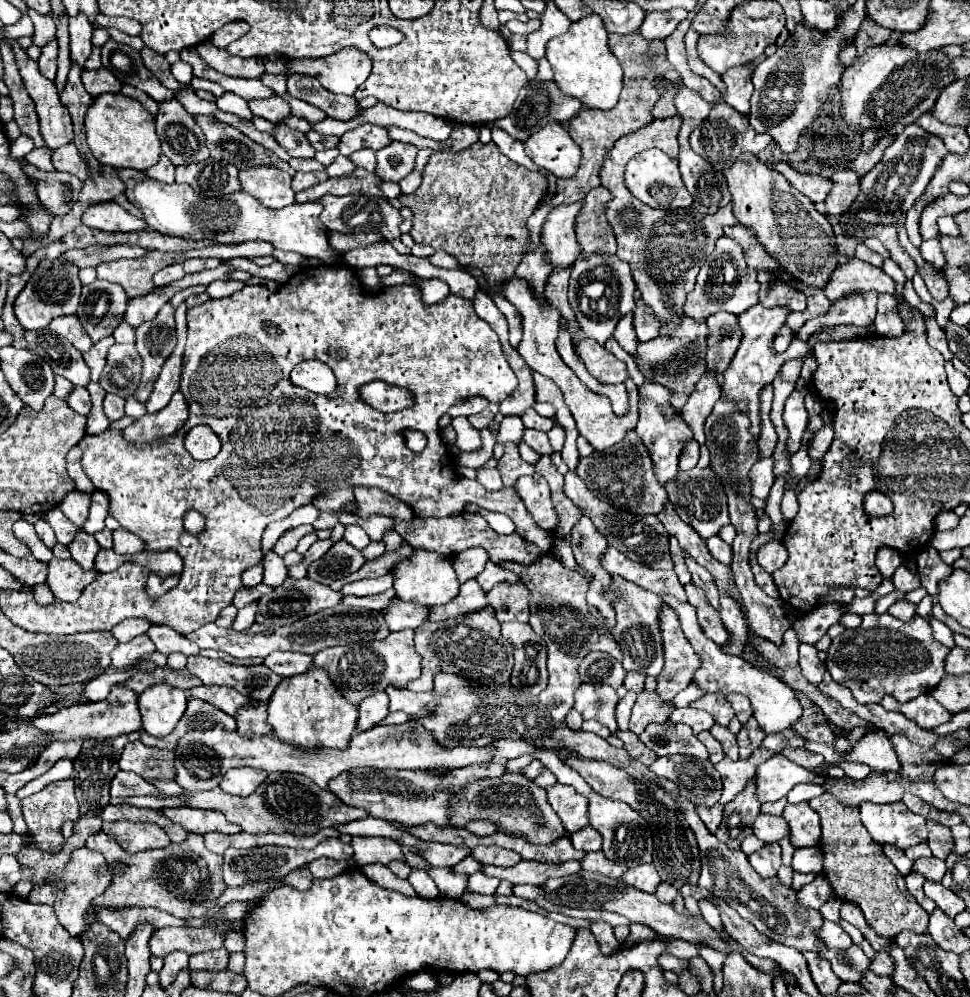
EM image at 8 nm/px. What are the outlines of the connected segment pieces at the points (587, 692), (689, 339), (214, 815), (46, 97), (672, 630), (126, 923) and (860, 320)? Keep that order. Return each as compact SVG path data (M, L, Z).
M584 682L576 692L574 708L584 716L584 720L594 718L610 728L610 732L618 730L618 722L614 720L618 694L608 684L590 684Z
M684 318L678 332L674 332L672 336L658 336L658 338L642 342L638 346L638 356L634 360L638 362L638 366L646 378L654 378L656 382L660 382L662 386L666 386L674 392L672 406L676 410L682 410L688 396L694 392L696 382L706 372L706 360L704 360L706 348L708 348L706 336L708 336L708 328L706 328L704 320Z
M176 806L176 808L162 808L164 816L170 818L174 824L180 824L184 830L194 834L206 834L206 832L222 832L222 834L238 834L242 828L236 824L230 824L222 812L214 810L198 810L188 806Z
M4 38L4 41L10 44L10 48L14 52L14 58L16 58L16 66L18 66L20 76L24 80L24 86L26 86L28 94L32 96L34 104L36 104L36 112L38 112L38 118L40 118L40 134L42 134L46 146L50 150L54 150L54 148L60 148L60 146L72 142L72 138L74 138L74 134L72 134L72 120L70 120L70 114L68 114L66 106L60 102L60 96L58 96L58 90L56 90L54 82L40 74L38 64L34 60L30 60L26 50L16 40Z
M664 606L660 614L660 630L664 644L664 668L658 674L656 692L662 700L672 702L672 698L692 682L694 672L700 668L700 658L686 640L678 616L668 606Z
M128 907L122 910L108 910L102 908L96 916L100 922L104 922L112 932L116 932L124 942L138 924L150 924L152 928L164 928L164 926L184 926L184 920L174 918L166 912L158 909L147 907Z
M858 292L854 296L844 296L842 300L834 300L826 314L808 320L794 338L806 342L816 330L824 326L836 326L836 324L868 326L872 324L876 316L876 296L878 296L876 292Z

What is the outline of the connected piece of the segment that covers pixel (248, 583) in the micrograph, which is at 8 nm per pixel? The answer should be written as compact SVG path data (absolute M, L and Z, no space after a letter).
M262 564L252 566L250 570L246 570L246 572L242 574L242 580L244 580L244 586L246 586L246 588L254 588L256 584L260 584L260 582L262 582Z

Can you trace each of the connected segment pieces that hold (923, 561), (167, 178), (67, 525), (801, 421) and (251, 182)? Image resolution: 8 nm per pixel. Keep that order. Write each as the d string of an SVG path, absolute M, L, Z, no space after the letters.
M930 546L922 550L922 554L916 558L916 564L922 586L928 590L930 596L938 596L938 584L942 582L942 578L948 578L952 574L952 566L944 564L938 556L938 550Z
M160 156L158 164L154 164L152 168L148 168L146 174L148 174L150 178L154 178L154 180L172 184L172 182L174 182L174 164L172 164L166 156Z
M52 508L48 514L46 514L46 520L50 522L50 526L52 526L52 530L56 532L56 540L60 542L60 544L70 544L72 540L74 540L74 536L78 534L78 526L72 522L72 520L68 520L64 514L62 514L62 510L60 508Z
M792 392L786 400L786 406L784 406L784 424L786 428L790 430L790 440L788 440L788 450L794 454L798 452L800 448L800 438L802 438L802 432L806 430L808 426L808 412L804 408L804 402L802 402L802 394L798 392Z
M258 166L240 172L242 190L258 198L268 208L282 208L294 204L292 178L274 166Z

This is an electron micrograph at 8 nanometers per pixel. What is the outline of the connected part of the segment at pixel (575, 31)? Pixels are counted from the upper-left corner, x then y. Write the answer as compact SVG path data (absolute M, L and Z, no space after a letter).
M588 14L586 18L572 22L566 34L548 42L546 58L552 64L554 82L564 94L582 100L582 104L588 108L614 108L622 90L622 66L608 48L608 32L602 28L600 16Z

